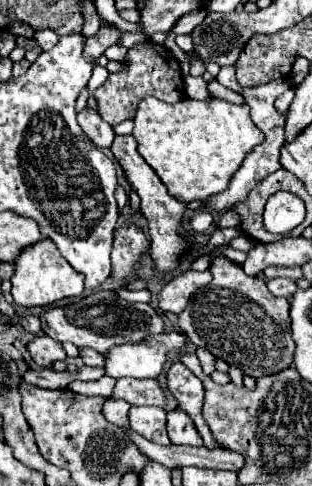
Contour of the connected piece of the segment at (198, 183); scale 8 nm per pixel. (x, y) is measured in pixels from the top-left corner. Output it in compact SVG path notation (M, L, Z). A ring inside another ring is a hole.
M149 96L139 104L133 122L135 122L133 136L139 144L139 154L161 178L167 192L181 202L207 200L209 196L223 192L227 188L231 176L237 172L237 168L249 154L249 150L253 150L257 144L263 142L261 130L257 130L251 124L247 104L237 106L237 104L219 100L219 98L211 98L211 100L203 100L203 102L185 98L185 100L179 100L177 104L165 104L161 100Z

